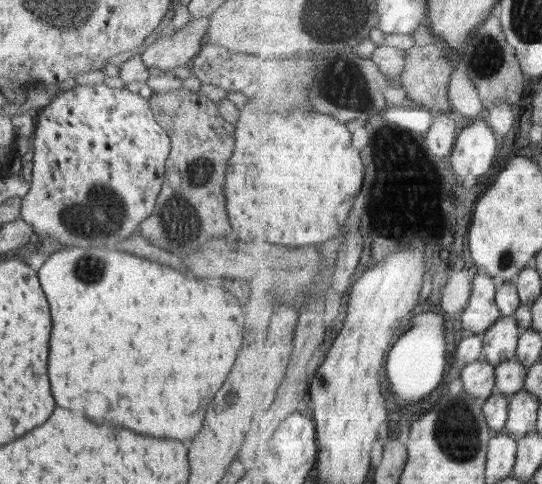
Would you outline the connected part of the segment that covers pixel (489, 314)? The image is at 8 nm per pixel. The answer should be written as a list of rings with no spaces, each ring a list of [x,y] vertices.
[[[480,272],[474,279],[473,287],[471,304],[461,314],[466,333],[480,334],[493,328],[504,316],[497,302],[500,283],[495,276]]]

